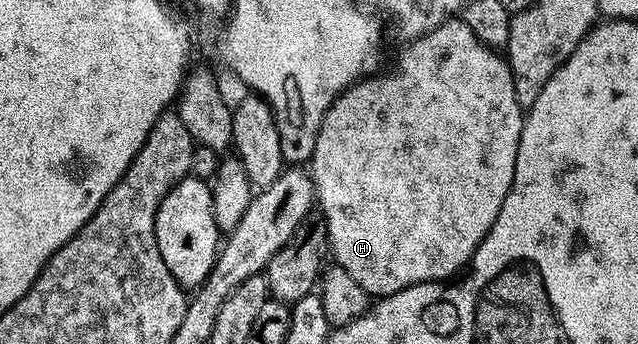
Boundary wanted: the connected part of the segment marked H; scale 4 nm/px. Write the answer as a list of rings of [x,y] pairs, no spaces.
[[[448,20],[435,30],[413,39],[407,46],[410,47],[399,56],[398,63],[387,74],[378,72],[355,82],[333,102],[320,124],[314,157],[308,163],[316,206],[317,209],[322,209],[321,217],[324,219],[329,253],[333,261],[344,268],[344,272],[348,272],[348,276],[352,276],[352,280],[356,280],[356,284],[360,284],[366,294],[375,299],[387,298],[389,294],[412,288],[421,282],[453,279],[453,274],[465,262],[467,265],[473,259],[476,248],[482,243],[484,236],[488,236],[492,224],[496,224],[496,216],[500,216],[500,208],[504,204],[504,196],[508,196],[508,188],[512,188],[516,172],[516,152],[524,121],[524,108],[516,100],[510,63],[497,49],[490,49],[482,43],[462,20]]]

